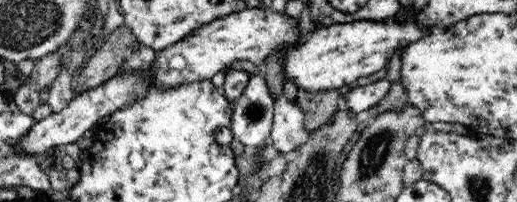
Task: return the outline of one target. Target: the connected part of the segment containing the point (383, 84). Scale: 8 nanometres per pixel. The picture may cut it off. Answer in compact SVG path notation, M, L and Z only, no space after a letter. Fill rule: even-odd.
M382 77L374 83L368 83L364 87L357 87L347 94L344 94L343 104L348 106L355 116L364 110L377 105L380 101L386 98L390 92L393 83L390 82L388 77Z

